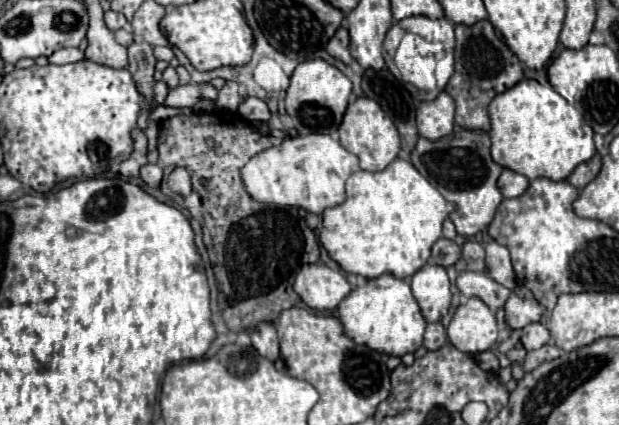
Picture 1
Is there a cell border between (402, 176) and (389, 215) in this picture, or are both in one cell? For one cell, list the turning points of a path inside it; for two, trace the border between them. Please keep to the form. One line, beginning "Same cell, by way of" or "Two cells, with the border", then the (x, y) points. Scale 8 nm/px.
Same cell, by way of (398, 196)

